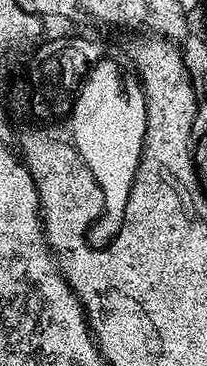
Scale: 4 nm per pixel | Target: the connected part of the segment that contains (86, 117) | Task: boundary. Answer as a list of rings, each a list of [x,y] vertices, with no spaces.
[[[105,58],[88,73],[68,117],[71,143],[103,192],[103,208],[92,222],[92,230],[104,232],[104,236],[108,232],[116,235],[124,223],[126,204],[144,153],[144,139],[140,137],[146,132],[143,87],[137,79],[126,78],[116,61]]]

